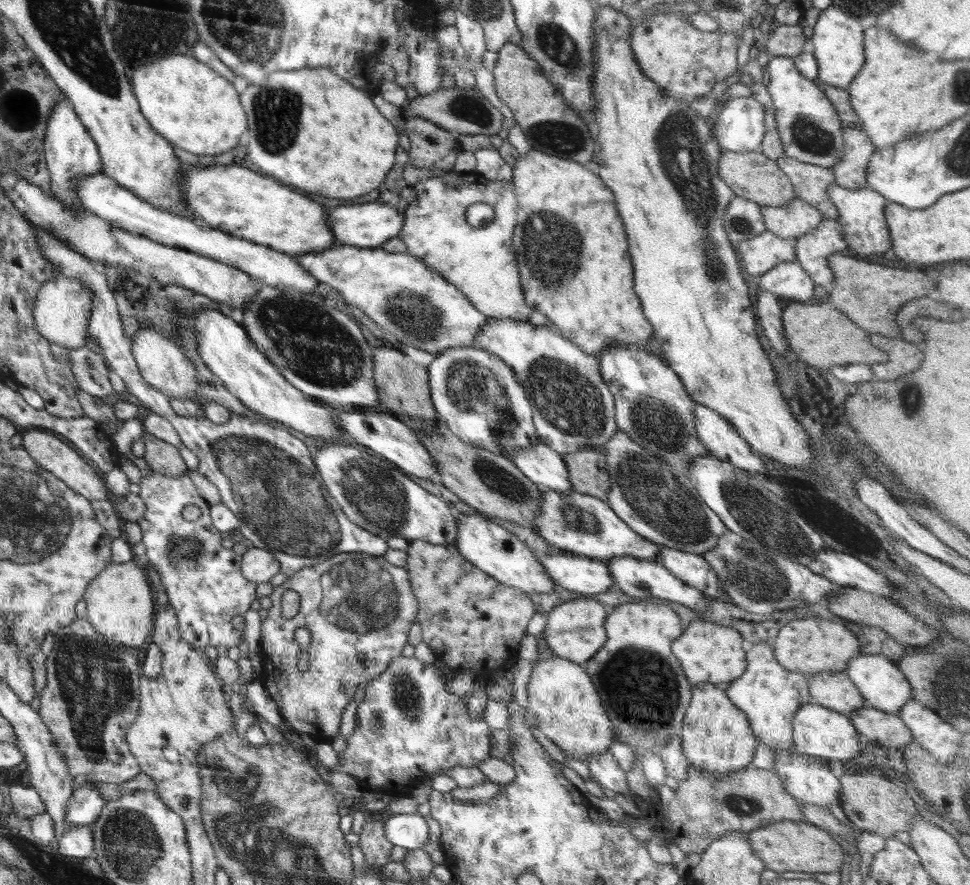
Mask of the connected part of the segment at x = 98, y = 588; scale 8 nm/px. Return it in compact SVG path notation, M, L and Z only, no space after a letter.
M141 562L112 563L94 578L86 590L86 616L98 634L118 641L118 646L130 646L142 654L142 666L149 647L151 633L155 626L154 600L150 591L147 572Z

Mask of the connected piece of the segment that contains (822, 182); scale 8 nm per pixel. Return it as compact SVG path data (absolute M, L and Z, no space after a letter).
M786 156L777 158L775 163L791 180L798 199L813 204L825 219L838 220L837 208L827 195L828 186L835 183L831 169Z

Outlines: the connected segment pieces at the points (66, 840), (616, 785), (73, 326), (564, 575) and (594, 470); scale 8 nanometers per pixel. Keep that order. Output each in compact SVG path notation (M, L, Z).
M80 825L65 830L58 842L57 851L68 858L86 858L94 855L95 847L92 827Z
M609 750L595 754L586 761L588 761L589 773L604 788L614 790L616 793L629 793L625 770L620 768Z
M61 274L46 281L40 290L34 308L36 329L50 342L58 343L70 349L85 346L92 301L91 292L75 278L66 278Z
M555 550L538 562L555 586L578 592L584 597L608 592L614 585L607 565L600 559Z
M585 448L572 454L564 453L563 459L574 491L607 500L611 480L606 457L599 448Z

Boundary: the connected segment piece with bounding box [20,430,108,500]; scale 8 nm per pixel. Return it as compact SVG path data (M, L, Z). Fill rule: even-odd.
M40 430L25 432L22 437L21 448L29 450L29 453L33 455L38 463L46 467L46 470L53 471L58 475L58 478L62 479L62 482L67 483L71 488L85 495L90 500L104 500L106 499L106 485L105 480L100 478L100 474L96 472L96 468L92 468L80 454L76 454L70 446L64 444L64 440L60 442L58 438L52 436L52 432L43 432Z

